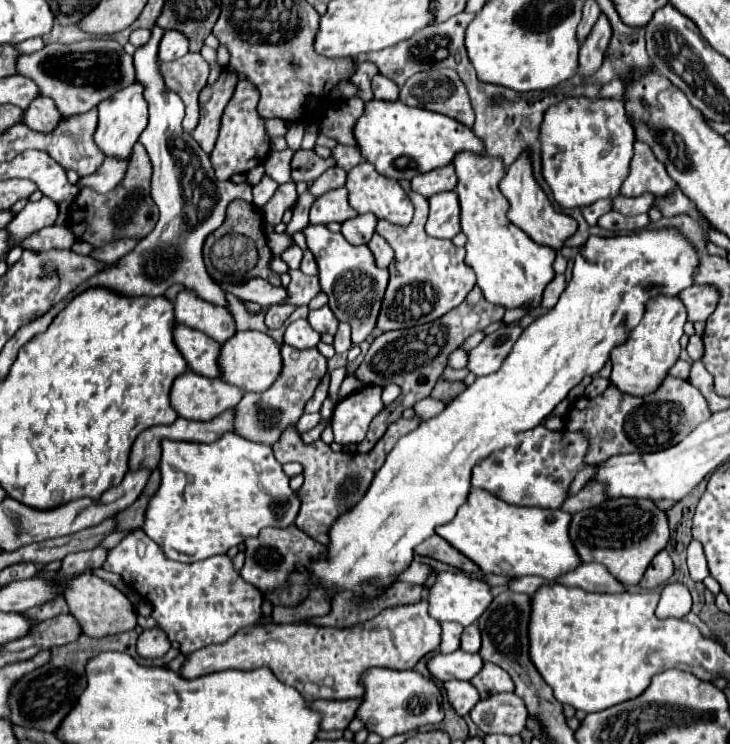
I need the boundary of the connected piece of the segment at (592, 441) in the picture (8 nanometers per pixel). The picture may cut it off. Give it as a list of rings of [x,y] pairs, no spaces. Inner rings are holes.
[[[667,375],[657,391],[643,397],[627,395],[613,387],[613,383],[597,397],[579,397],[565,417],[565,429],[585,435],[589,441],[585,463],[595,465],[619,453],[651,453],[671,447],[693,427],[709,419],[709,415],[707,401],[697,387],[685,379]]]

